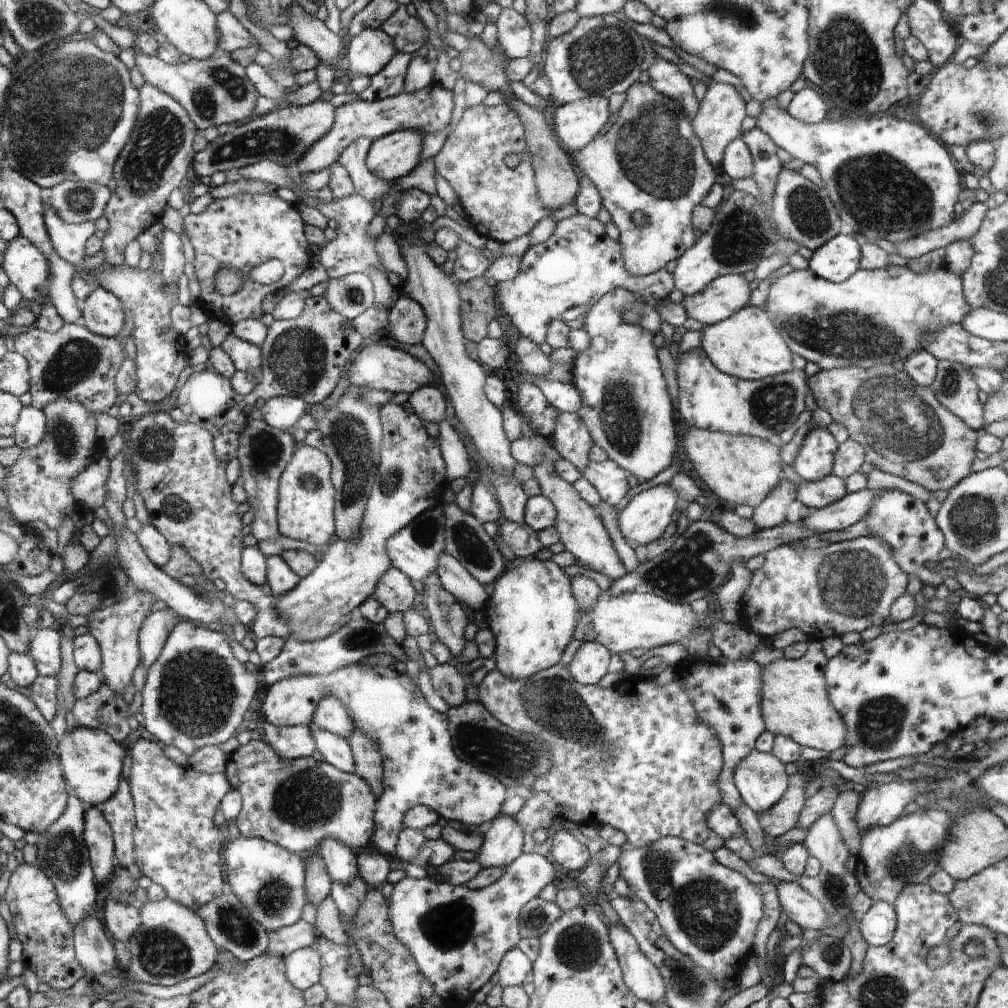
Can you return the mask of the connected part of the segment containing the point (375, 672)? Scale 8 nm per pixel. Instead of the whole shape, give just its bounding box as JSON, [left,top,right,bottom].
[261,664,506,857]

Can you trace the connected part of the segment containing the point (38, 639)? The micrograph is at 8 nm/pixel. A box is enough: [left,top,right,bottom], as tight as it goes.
[31,628,63,677]

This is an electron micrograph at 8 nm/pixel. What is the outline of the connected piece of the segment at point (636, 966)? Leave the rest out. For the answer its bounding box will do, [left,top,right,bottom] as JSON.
[609,919,666,1004]

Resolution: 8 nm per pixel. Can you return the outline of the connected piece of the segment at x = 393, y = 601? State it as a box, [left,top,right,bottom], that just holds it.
[373,568,416,613]

